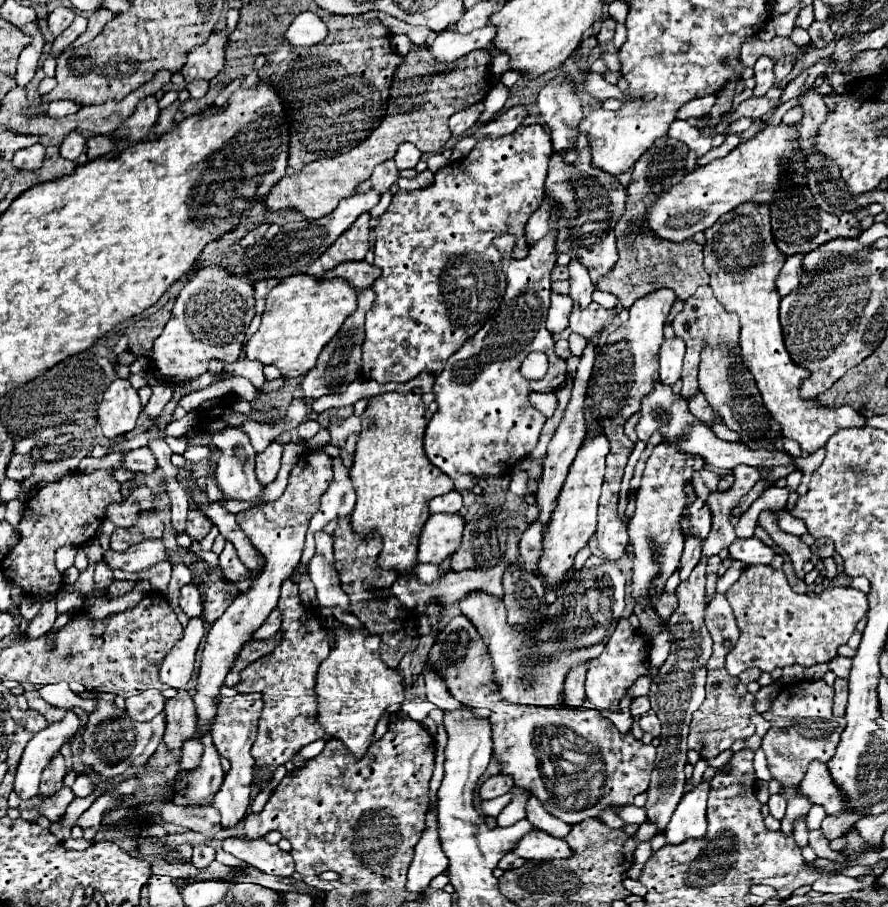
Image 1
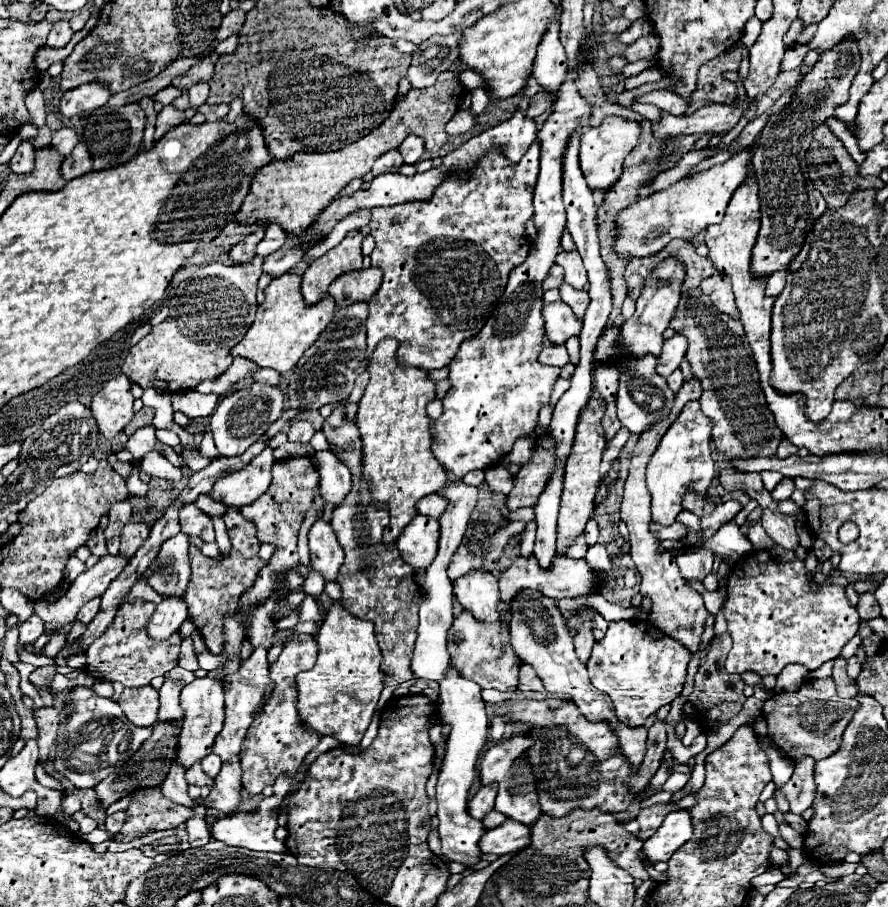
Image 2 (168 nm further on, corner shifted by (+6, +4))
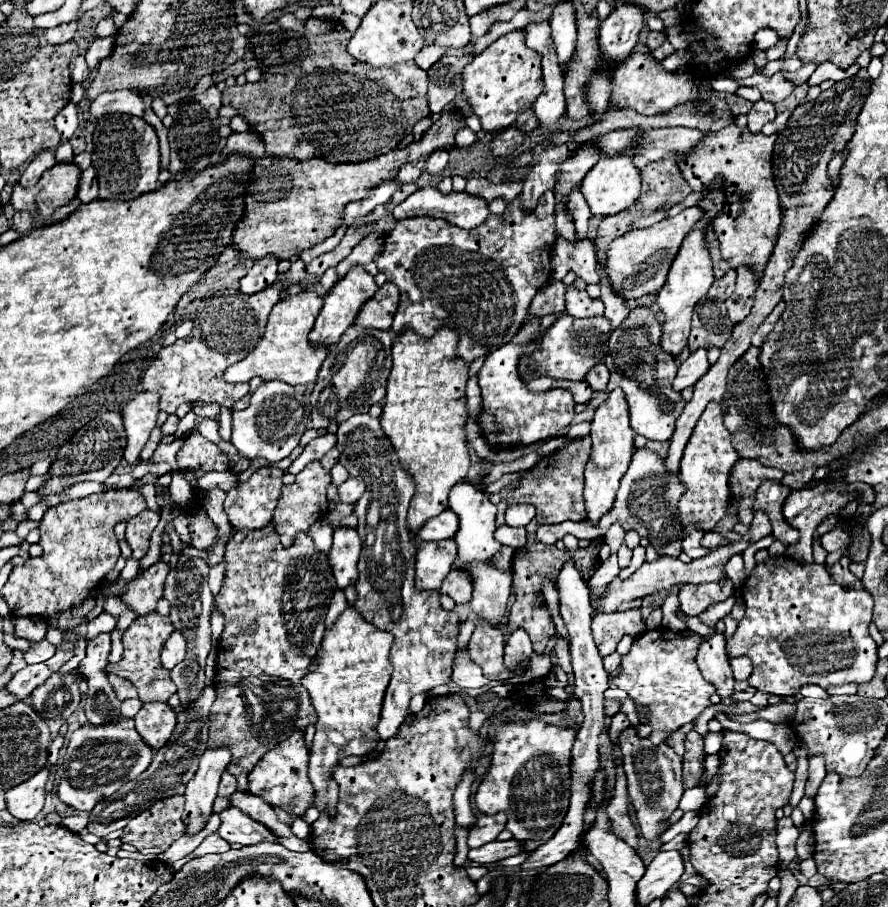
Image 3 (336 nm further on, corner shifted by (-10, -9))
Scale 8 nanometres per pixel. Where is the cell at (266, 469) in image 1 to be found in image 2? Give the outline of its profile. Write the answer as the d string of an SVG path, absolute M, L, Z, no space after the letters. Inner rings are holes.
M266 447L244 469L218 479L210 491L212 497L216 497L216 501L224 501L230 507L250 505L270 487L274 461L274 449Z

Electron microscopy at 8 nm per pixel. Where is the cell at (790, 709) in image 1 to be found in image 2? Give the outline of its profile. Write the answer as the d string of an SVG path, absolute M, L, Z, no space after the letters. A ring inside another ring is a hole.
M832 677L810 679L798 691L774 693L762 707L762 717L768 723L768 737L774 745L786 753L794 763L804 757L814 757L816 761L832 755L840 747L840 737L848 725L850 711L854 713L854 701L840 701L836 697L836 685ZM852 703L852 709L850 709Z

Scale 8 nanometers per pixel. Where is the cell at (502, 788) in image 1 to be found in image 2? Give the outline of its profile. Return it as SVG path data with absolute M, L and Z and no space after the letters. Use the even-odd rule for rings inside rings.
M488 783L488 785L482 785L478 789L478 793L470 799L468 803L468 813L476 819L482 819L486 813L490 813L494 809L494 799L496 799L496 785L494 783Z

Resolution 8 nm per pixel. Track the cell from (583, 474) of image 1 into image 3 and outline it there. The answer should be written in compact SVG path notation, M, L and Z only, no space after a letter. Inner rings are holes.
M614 388L608 394L606 402L596 410L596 416L592 420L592 432L590 432L592 454L586 464L586 486L584 486L588 522L596 524L612 508L620 478L626 474L630 466L630 458L634 454L634 436L636 432L630 426L628 402L624 398L624 392L620 388Z

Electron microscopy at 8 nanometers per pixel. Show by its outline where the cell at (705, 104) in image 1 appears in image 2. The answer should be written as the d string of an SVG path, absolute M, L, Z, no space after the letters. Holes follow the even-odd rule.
M650 91L650 93L640 95L636 101L652 103L652 105L656 105L662 111L672 113L672 115L684 115L686 109L688 109L688 101L682 99L680 95L672 93L672 91Z

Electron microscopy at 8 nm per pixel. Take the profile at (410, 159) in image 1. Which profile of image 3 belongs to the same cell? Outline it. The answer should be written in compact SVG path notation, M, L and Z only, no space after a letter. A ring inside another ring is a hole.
M436 150L436 152L432 152L432 154L428 156L428 160L426 160L426 170L428 170L430 174L438 174L438 172L446 166L446 162L448 162L448 152L446 152L446 150Z

